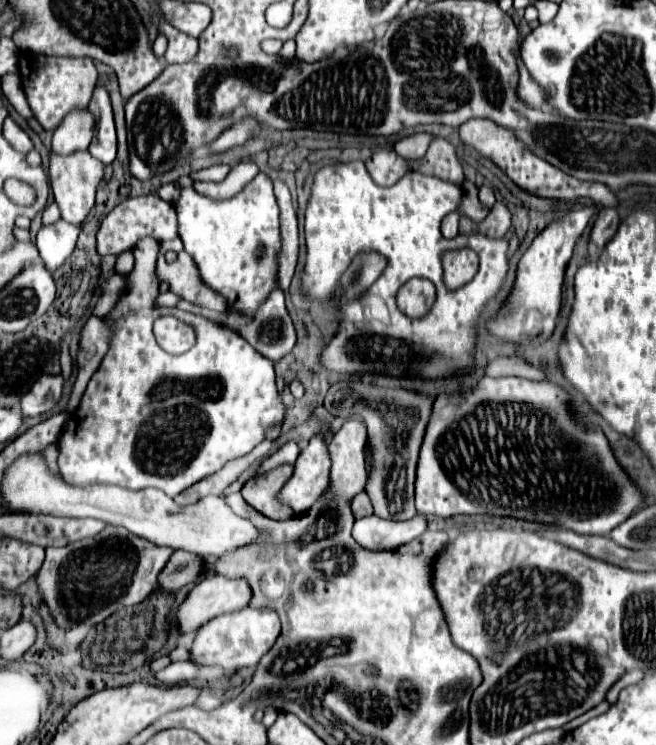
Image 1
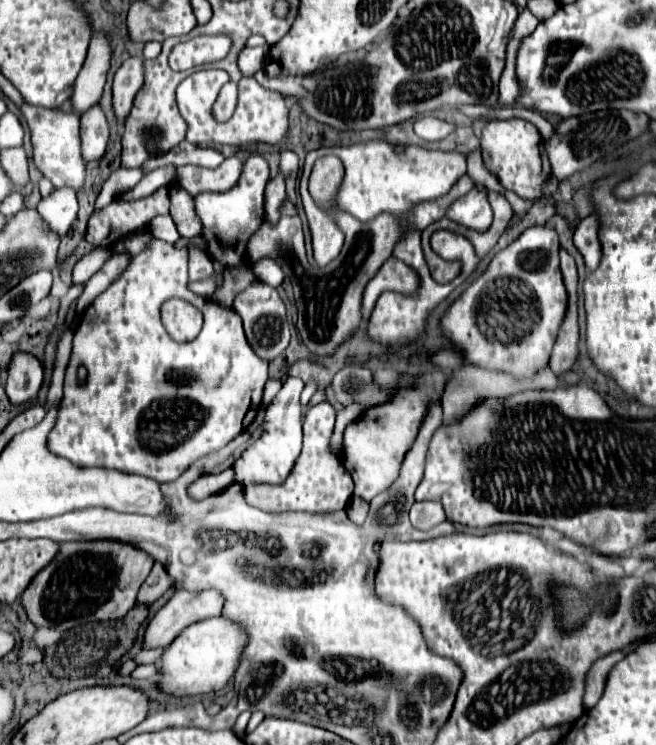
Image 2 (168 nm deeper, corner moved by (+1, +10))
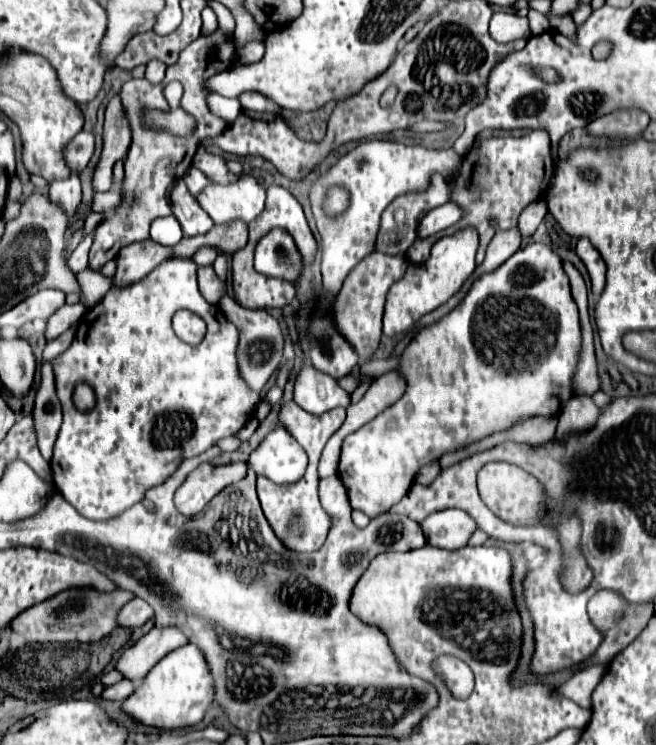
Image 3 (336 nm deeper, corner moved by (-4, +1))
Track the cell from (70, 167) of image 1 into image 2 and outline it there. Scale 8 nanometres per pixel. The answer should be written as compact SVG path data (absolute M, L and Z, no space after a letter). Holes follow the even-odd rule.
M24 104L22 112L24 112L28 126L30 126L30 132L32 132L36 168L56 188L68 186L68 188L78 192L86 180L86 162L82 158L82 148L80 148L80 118L74 116L72 112L44 110L44 108L34 108L30 104Z

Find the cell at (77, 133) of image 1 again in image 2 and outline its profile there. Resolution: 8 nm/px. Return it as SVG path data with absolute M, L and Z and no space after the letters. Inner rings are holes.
M94 34L88 50L88 58L74 82L74 92L70 96L72 112L82 116L102 96L106 84L106 72L110 68L110 42L104 34Z

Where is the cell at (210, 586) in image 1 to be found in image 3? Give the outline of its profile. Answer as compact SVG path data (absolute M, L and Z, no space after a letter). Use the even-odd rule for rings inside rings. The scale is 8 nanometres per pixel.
M151 629L135 645L123 651L115 671L133 683L141 681L153 665L157 665L167 653L187 645L187 637L179 629Z

